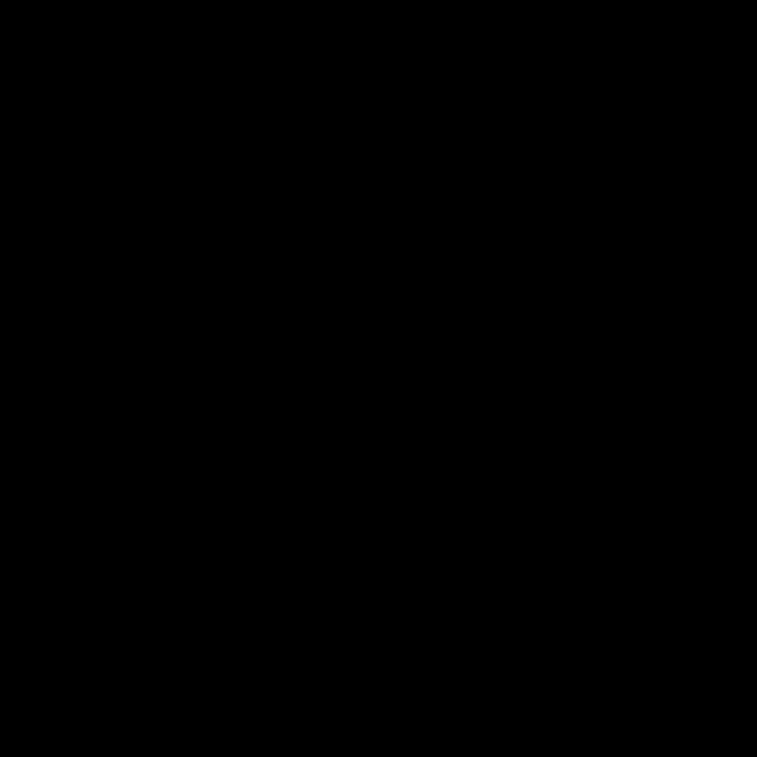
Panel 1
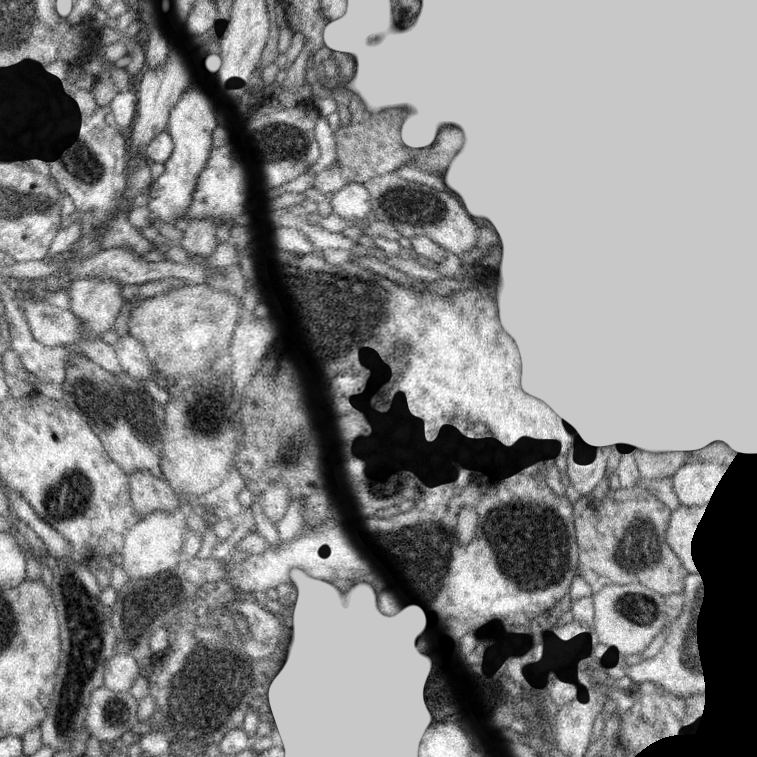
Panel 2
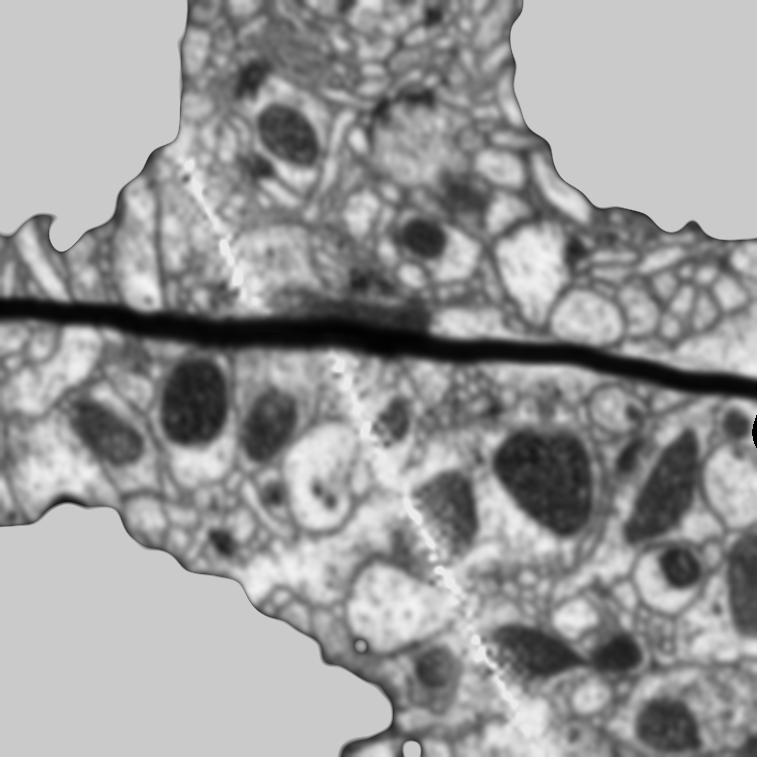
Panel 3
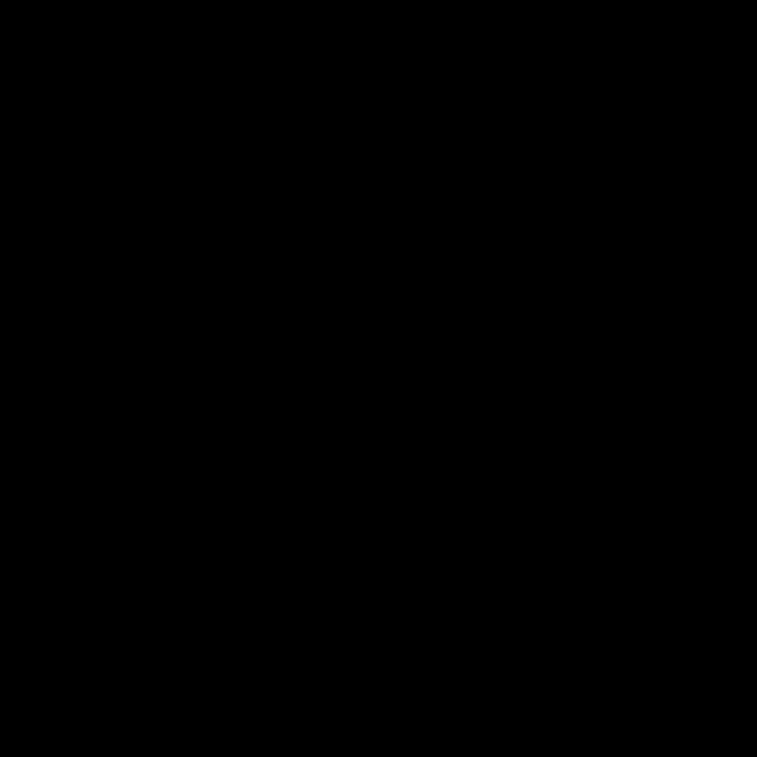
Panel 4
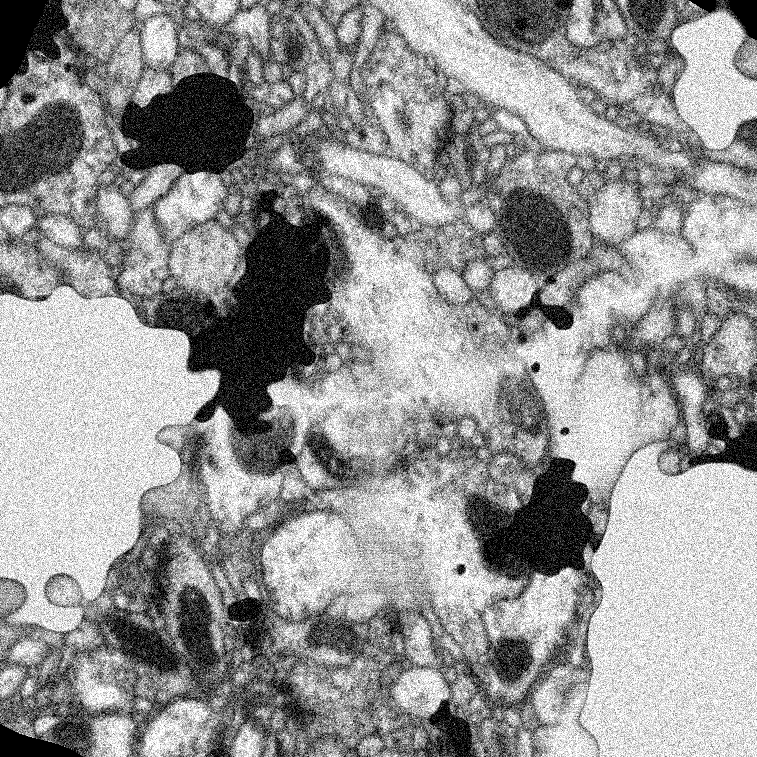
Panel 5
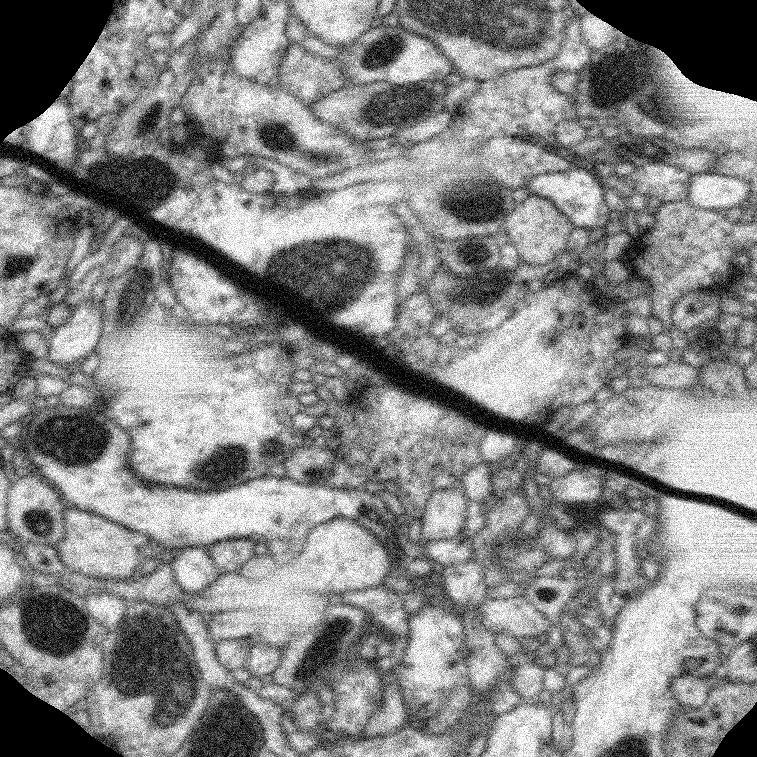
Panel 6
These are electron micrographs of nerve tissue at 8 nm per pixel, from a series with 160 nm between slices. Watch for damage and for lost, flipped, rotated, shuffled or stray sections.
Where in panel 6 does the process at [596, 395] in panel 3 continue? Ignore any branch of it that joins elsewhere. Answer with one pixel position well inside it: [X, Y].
[193, 571]

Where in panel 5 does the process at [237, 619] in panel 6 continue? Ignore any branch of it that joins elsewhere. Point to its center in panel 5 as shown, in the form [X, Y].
[665, 464]

